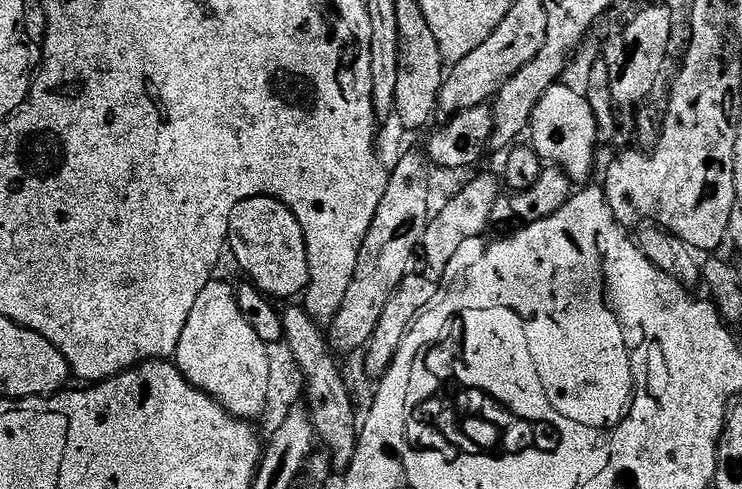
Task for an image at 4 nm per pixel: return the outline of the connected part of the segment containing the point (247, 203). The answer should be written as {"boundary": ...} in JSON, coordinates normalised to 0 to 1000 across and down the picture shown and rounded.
{"boundary":[[[372,403],[327,409],[311,442],[307,499],[322,544],[356,599],[369,609],[394,609],[414,591],[418,517],[410,470],[394,427]]]}

